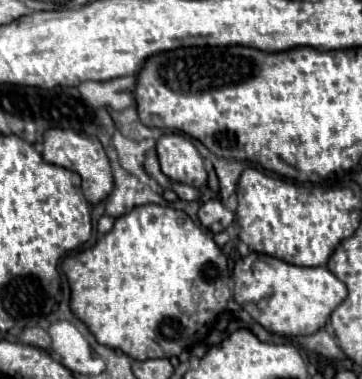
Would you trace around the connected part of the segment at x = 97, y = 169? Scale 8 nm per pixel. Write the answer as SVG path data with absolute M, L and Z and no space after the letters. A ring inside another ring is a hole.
M49 129L45 133L45 141L43 141L43 159L47 163L53 163L53 165L59 165L59 167L65 167L69 171L79 173L81 179L83 179L85 199L91 205L105 201L105 197L111 195L111 191L115 187L113 173L111 173L111 167L109 167L109 159L107 159L105 149L103 149L103 145L97 137L75 133L71 129Z

